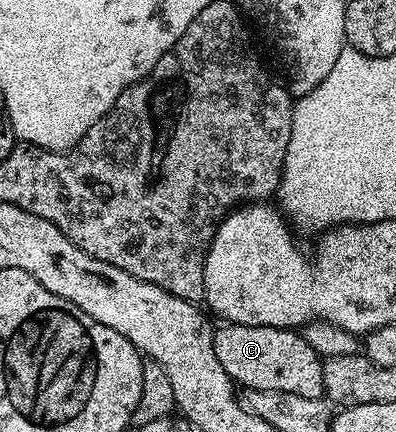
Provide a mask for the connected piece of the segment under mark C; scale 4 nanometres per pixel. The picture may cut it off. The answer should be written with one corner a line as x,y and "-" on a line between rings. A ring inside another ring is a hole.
219,324
214,331
216,359
228,371
235,386
243,390
280,391
304,395
304,399
319,399
325,394
323,357
306,342
301,332
280,327

